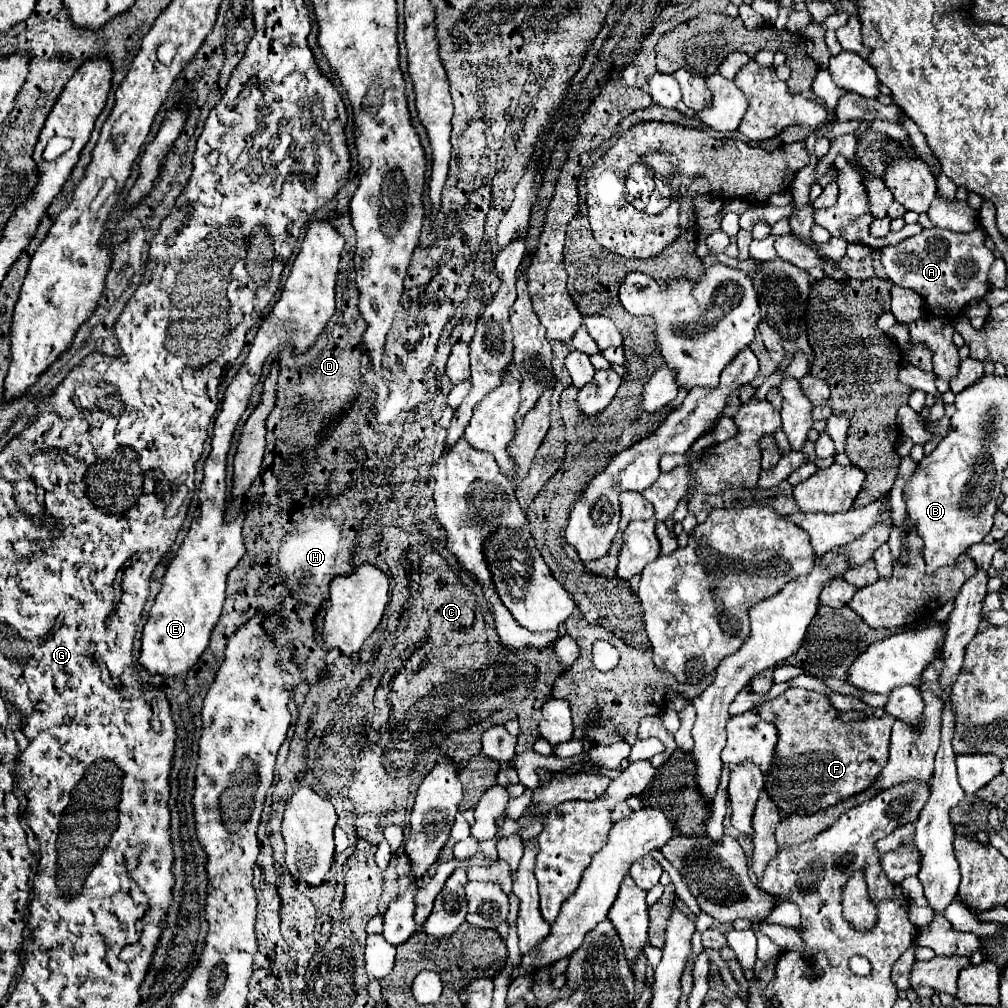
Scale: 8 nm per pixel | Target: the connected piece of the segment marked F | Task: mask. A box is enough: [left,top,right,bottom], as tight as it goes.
[758,688,896,814]

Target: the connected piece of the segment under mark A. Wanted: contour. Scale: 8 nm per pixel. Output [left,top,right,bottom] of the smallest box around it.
[880,226,994,318]

